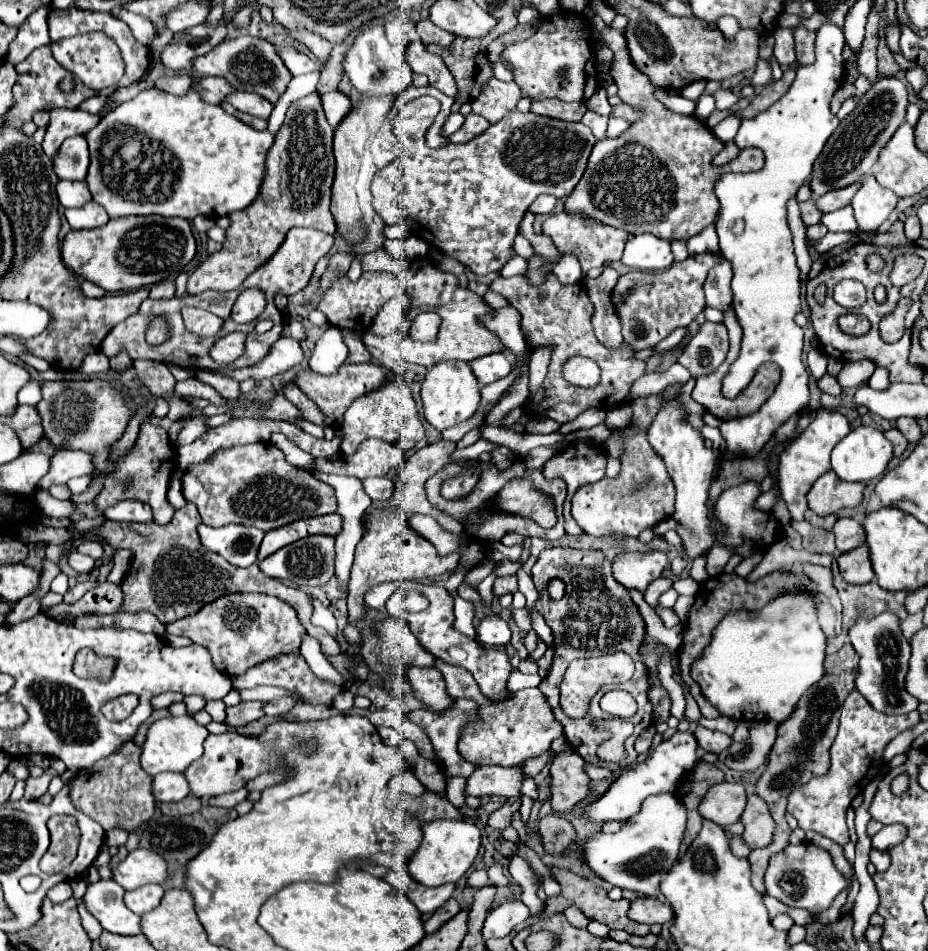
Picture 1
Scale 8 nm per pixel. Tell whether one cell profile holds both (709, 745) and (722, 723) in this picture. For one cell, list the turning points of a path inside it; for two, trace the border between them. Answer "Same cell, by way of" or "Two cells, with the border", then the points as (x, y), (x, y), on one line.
Two cells, with the border (695, 725), (702, 725), (706, 728), (726, 733), (728, 734), (728, 736), (732, 737)

